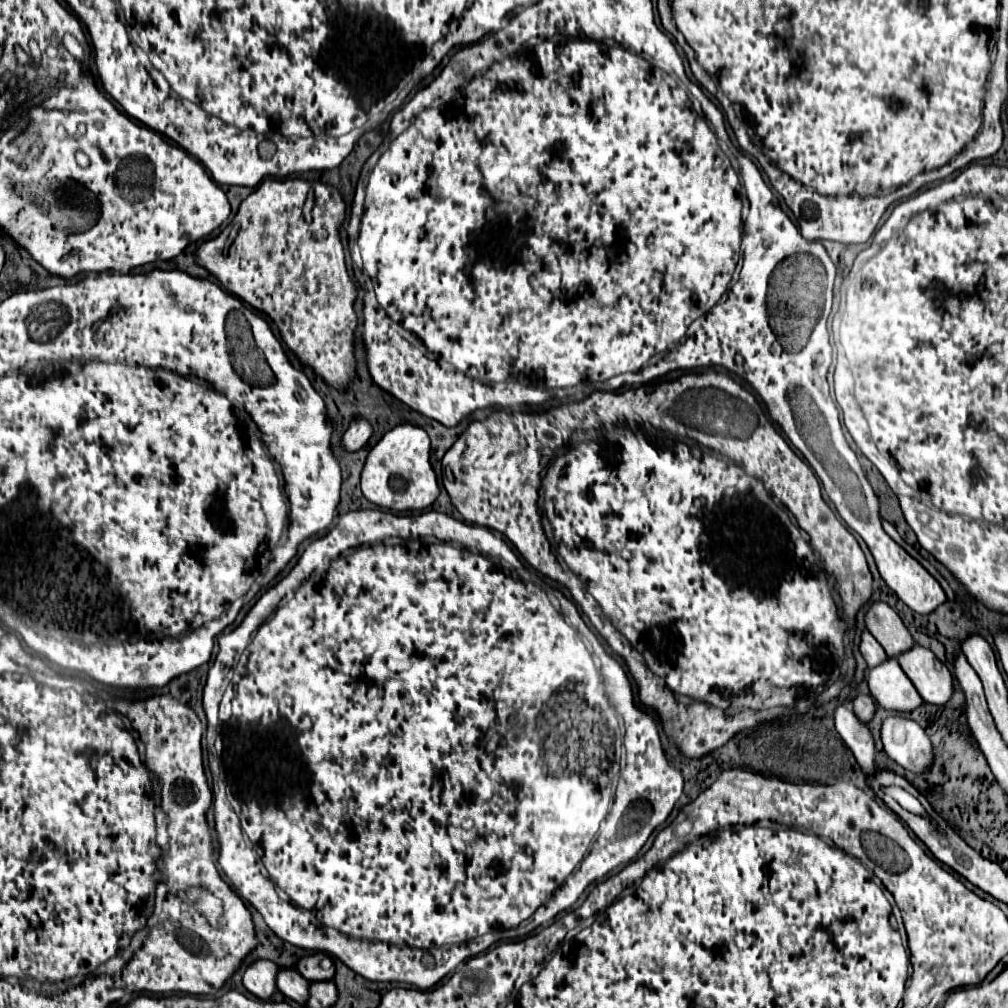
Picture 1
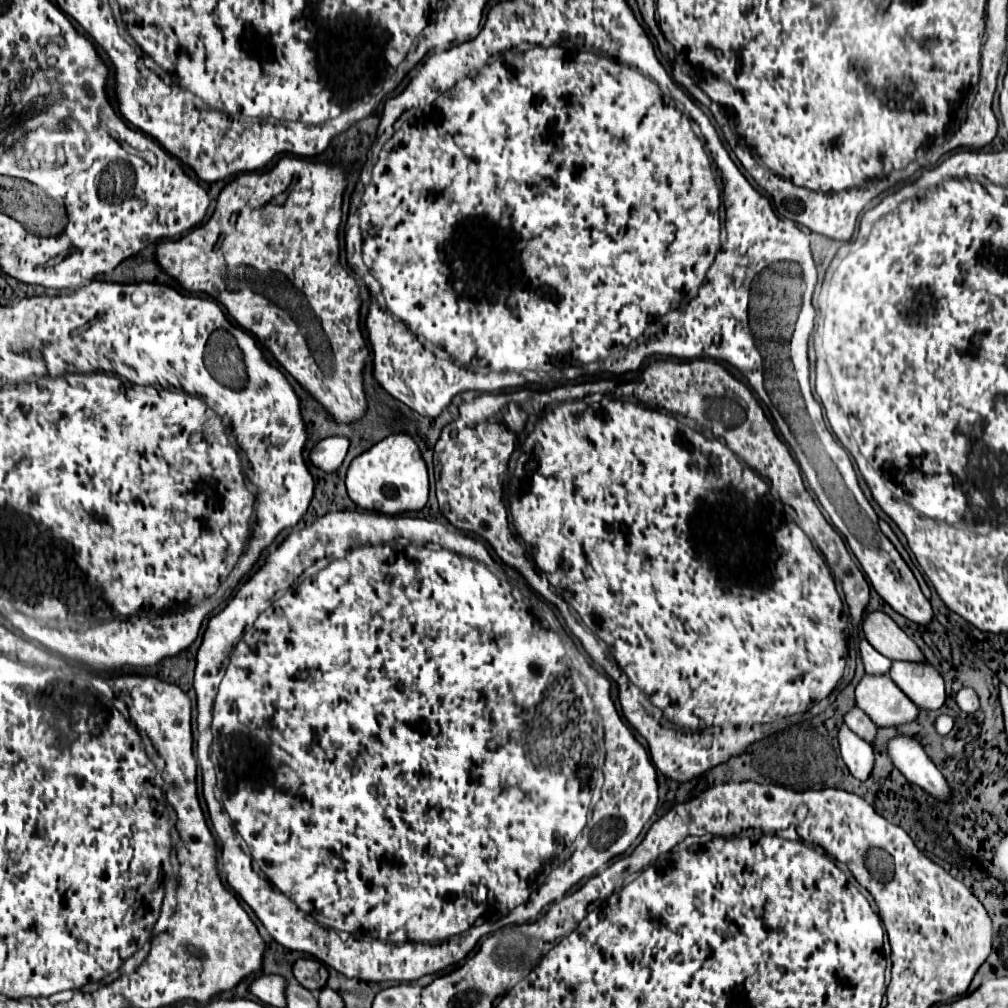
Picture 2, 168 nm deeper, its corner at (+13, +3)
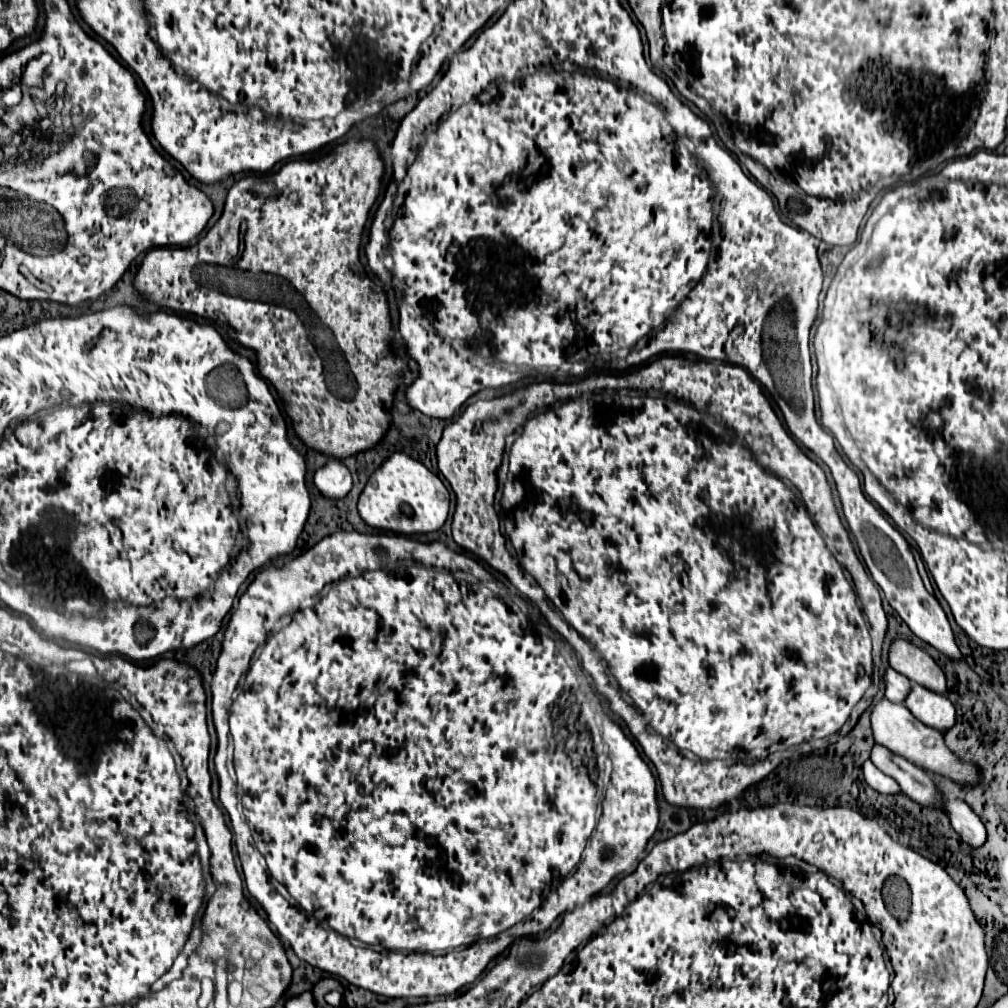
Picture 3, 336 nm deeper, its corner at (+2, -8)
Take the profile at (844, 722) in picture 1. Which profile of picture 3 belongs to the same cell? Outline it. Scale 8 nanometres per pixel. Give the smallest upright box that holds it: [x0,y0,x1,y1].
[863,761,901,795]

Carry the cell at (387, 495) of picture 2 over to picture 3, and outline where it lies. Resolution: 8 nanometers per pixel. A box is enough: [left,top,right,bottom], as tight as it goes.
[359,453,449,535]

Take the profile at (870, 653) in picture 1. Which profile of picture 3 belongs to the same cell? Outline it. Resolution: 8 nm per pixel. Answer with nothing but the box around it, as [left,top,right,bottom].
[885,669,911,703]

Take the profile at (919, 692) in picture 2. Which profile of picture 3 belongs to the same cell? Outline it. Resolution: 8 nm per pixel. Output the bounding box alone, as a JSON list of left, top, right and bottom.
[905,683,955,733]

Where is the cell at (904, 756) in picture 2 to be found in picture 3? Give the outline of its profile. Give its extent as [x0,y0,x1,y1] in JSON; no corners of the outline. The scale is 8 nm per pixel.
[945,799,987,847]

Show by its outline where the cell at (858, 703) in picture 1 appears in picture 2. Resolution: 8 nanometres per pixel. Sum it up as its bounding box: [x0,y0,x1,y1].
[844,706,876,742]

